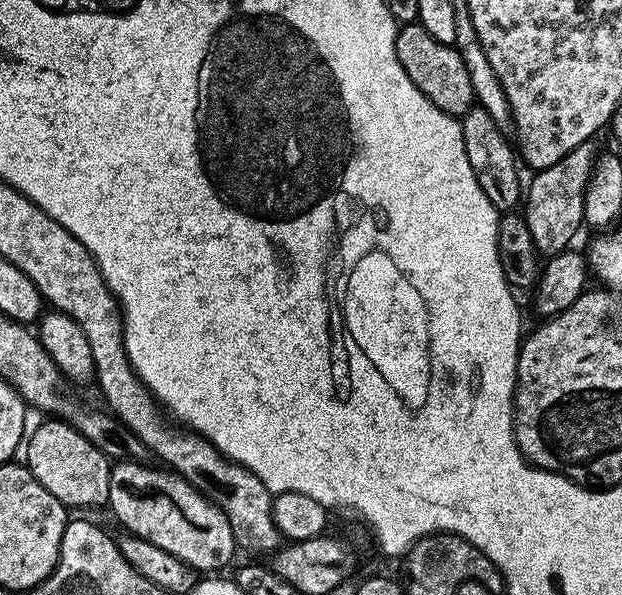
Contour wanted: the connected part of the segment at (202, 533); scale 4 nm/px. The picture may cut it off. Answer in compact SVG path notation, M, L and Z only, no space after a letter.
M137 460L114 463L107 508L113 511L126 533L159 546L159 550L167 550L167 554L175 554L175 558L198 573L209 574L212 568L223 567L235 553L233 527L227 522L227 514L192 481L161 468Z

